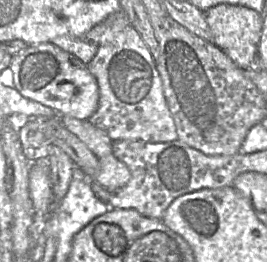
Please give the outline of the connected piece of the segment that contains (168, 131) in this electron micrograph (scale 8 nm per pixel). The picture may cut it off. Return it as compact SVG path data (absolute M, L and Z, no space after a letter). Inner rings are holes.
M131 25L116 34L111 42L99 45L88 67L99 87L98 108L88 119L91 124L103 130L112 141L167 143L177 140L176 126L154 59Z

